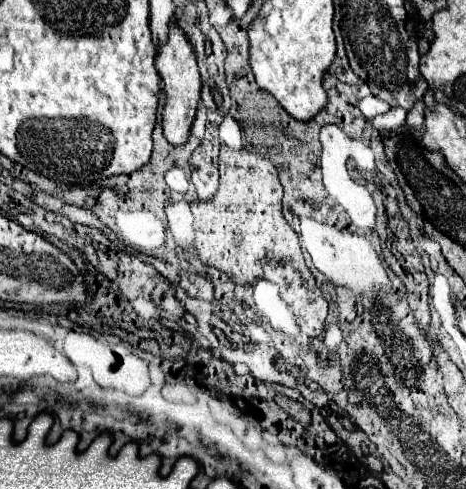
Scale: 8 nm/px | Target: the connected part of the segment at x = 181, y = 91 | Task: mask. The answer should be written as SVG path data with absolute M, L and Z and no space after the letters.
M175 19L169 21L169 35L167 35L167 41L159 45L157 49L155 65L165 83L165 93L167 93L167 103L163 111L163 131L165 131L167 141L179 147L187 143L187 135L191 131L191 125L197 113L197 101L201 99L201 77L199 77L199 69L197 69L197 61L195 61L191 43L187 35L183 33L183 29L179 29Z

